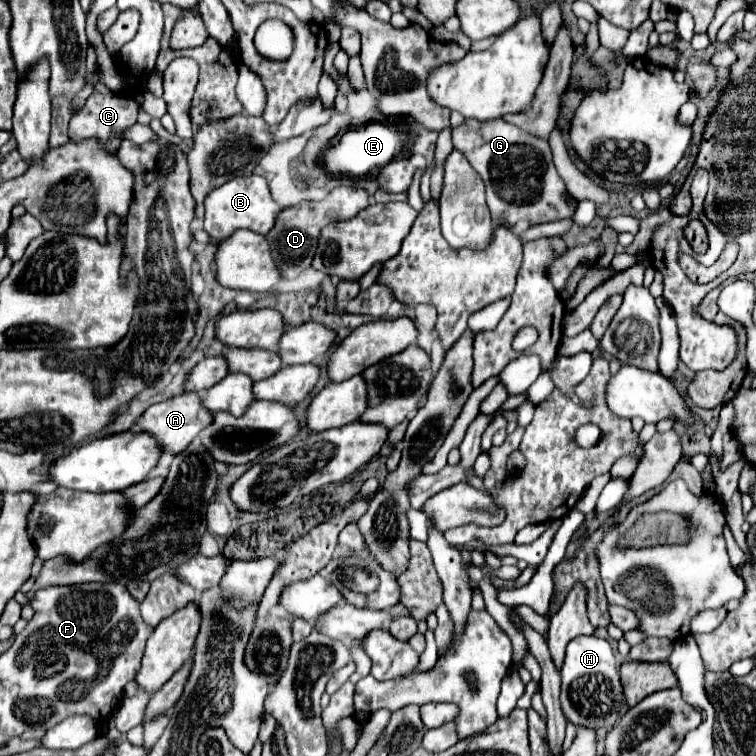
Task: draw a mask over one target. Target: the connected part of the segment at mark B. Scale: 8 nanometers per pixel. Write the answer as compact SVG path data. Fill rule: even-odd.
M242 176L242 178L234 178L226 184L222 184L220 188L212 190L206 200L204 200L204 230L214 238L214 240L226 240L226 236L230 236L230 232L238 230L238 228L250 228L252 232L258 234L268 234L280 214L278 204L272 200L270 190L268 190L268 182L262 176Z

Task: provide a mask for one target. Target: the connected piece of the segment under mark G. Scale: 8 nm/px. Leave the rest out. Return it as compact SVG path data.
M466 118L462 126L452 128L452 144L484 180L486 200L496 222L504 222L506 226L514 226L520 220L540 224L574 214L576 206L568 202L570 194L554 168L552 150L544 140L518 130L502 118L484 122Z

